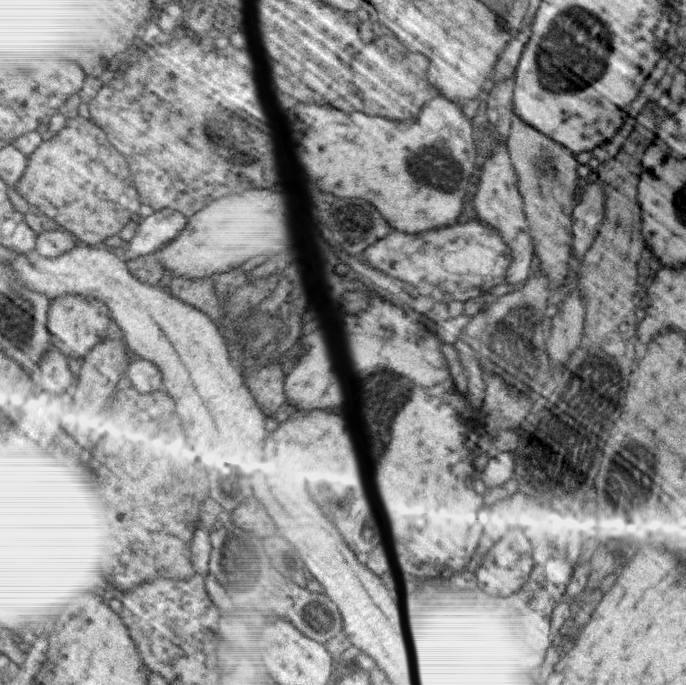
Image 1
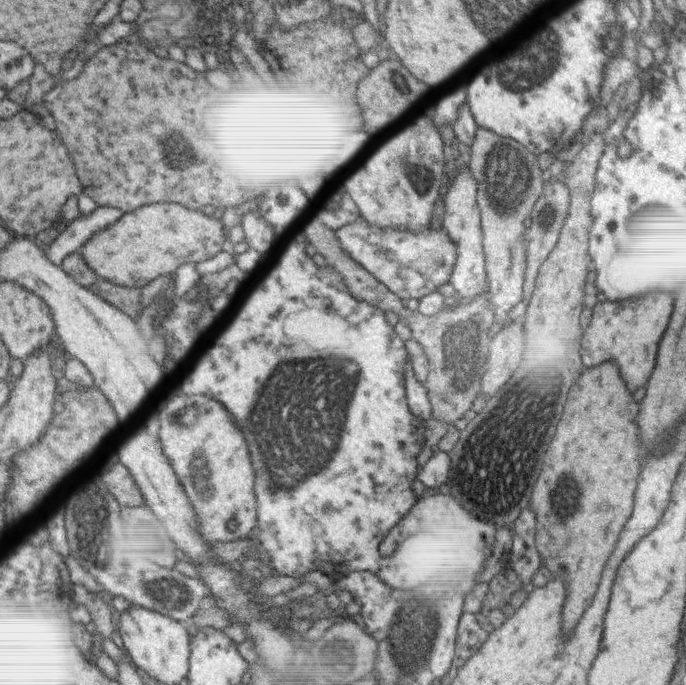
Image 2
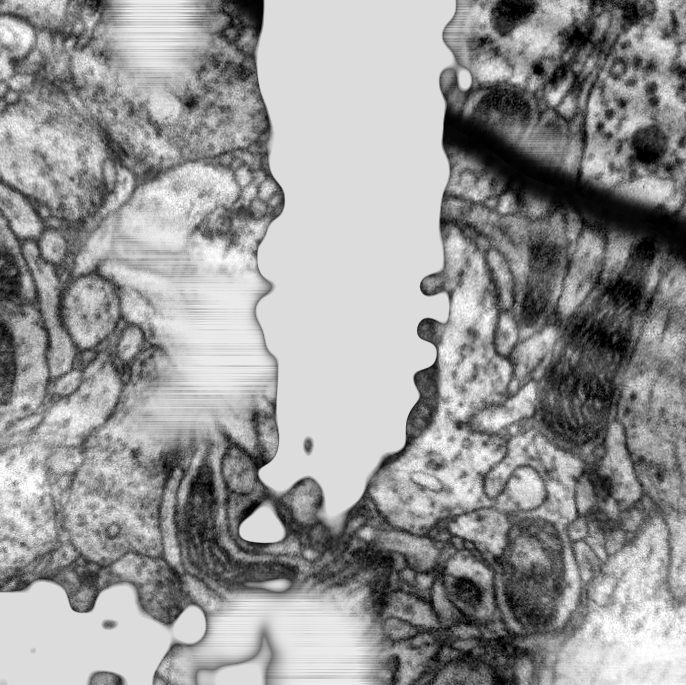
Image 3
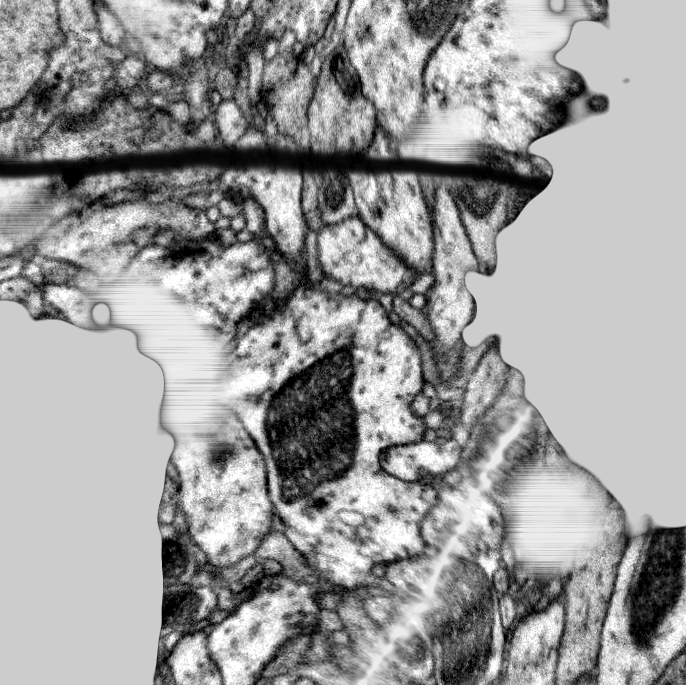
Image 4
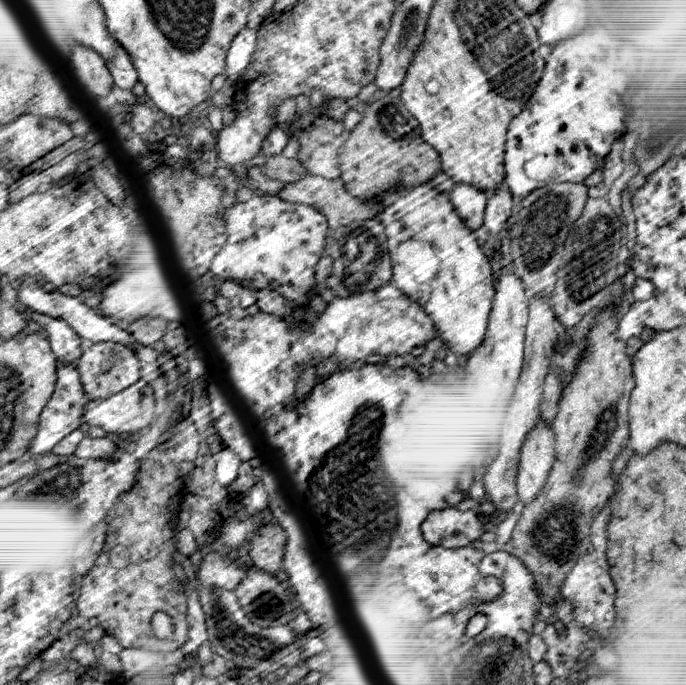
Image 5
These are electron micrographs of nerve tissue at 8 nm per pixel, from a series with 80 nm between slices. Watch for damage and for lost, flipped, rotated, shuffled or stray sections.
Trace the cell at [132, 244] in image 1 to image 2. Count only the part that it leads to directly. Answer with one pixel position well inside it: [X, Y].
[78, 233]

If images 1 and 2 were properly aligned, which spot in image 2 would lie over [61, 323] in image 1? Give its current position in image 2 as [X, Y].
[0, 313]

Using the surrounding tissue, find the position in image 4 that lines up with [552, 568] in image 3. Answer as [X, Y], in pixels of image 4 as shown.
[483, 617]

